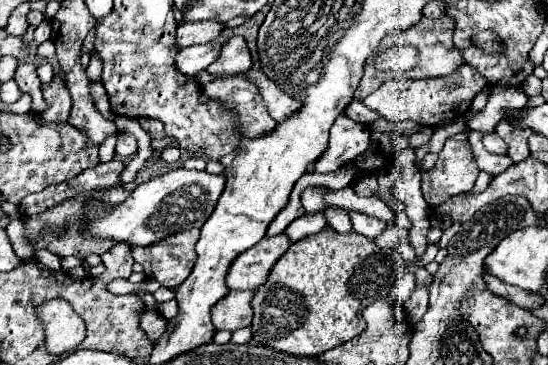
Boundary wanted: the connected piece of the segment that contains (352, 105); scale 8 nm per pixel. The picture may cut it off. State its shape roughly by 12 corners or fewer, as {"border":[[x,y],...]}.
{"border":[[353,99],[345,115],[360,124],[384,118]]}

